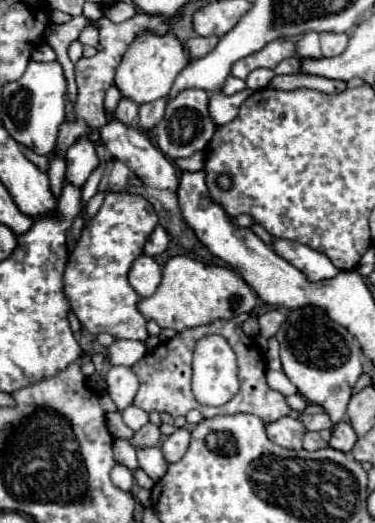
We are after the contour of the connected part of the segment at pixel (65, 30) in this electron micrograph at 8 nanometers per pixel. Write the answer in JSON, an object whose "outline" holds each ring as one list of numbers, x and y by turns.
{"outline":[[76,16,72,18,70,22,66,24,52,24,46,34,44,34,44,40,46,44,56,52,56,60,60,62,60,66,64,68,64,76,68,80,68,98,74,102,76,100,76,80,74,80,74,64,70,62,68,58,68,46,78,40,80,32,86,28,86,26,96,26,96,20,88,20,84,16]]}

